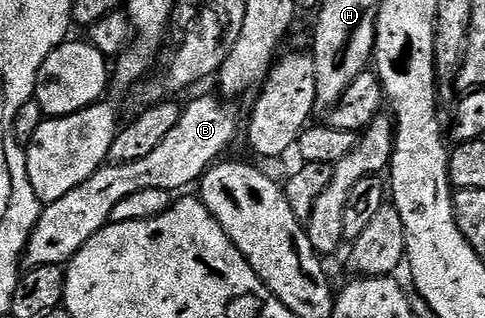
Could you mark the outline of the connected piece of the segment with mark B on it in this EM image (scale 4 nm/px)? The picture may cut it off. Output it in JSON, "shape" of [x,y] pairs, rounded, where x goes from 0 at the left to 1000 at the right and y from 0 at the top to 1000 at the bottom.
{"shape":[[[400,308],[381,324],[371,390],[363,390],[363,403],[355,403],[355,415],[346,415],[346,428],[338,428],[338,440],[313,465],[313,481],[297,491],[297,503],[208,522],[196,547],[181,553],[181,566],[173,566],[173,579],[165,579],[165,591],[148,591],[140,616],[93,638],[54,774],[52,833],[134,840],[153,814],[157,792],[198,742],[198,730],[223,708],[231,654],[239,654],[256,616],[274,616],[295,591],[365,604],[398,572],[402,582],[464,487],[458,481],[482,434],[482,371],[472,340],[449,333],[452,311],[441,308]]]}

